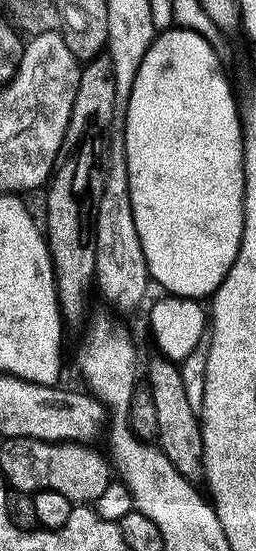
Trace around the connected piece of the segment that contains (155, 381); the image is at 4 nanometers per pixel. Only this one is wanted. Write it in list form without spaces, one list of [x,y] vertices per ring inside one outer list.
[[[156,357],[151,362],[149,387],[156,401],[160,425],[158,445],[169,456],[169,460],[173,460],[177,472],[181,472],[186,478],[192,480],[202,479],[205,474],[203,464],[205,440],[203,439],[203,423],[200,411],[189,400],[189,392],[185,392],[182,369],[167,357]]]

